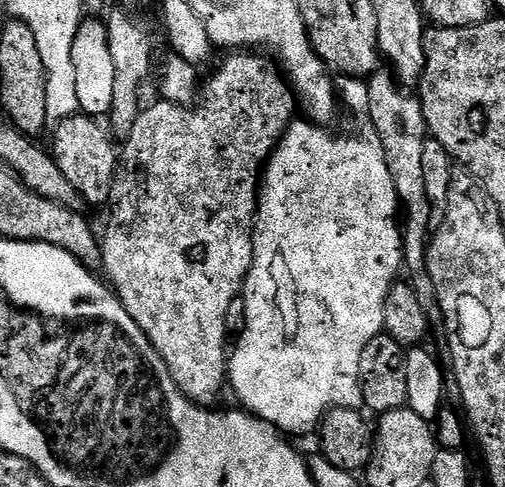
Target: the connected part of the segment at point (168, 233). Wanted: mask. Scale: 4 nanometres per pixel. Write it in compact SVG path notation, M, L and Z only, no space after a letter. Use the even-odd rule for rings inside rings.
M237 50L229 56L221 65L217 68L217 73L210 78L209 81L204 81L203 87L199 92L199 99L192 106L186 106L184 104L173 104L170 100L161 100L153 104L150 108L147 106L142 107L138 114L138 120L135 122L129 136L124 137L123 147L119 152L119 163L117 166L117 181L113 187L113 198L111 201L111 209L113 208L113 213L109 216L109 233L103 236L103 243L101 244L101 255L103 269L105 268L104 275L107 277L108 283L111 285L112 291L117 293L117 299L120 300L123 307L127 310L127 314L131 314L131 318L135 318L135 322L143 330L143 334L147 334L147 338L155 346L155 350L160 356L165 360L165 365L169 371L170 376L173 377L173 381L179 386L181 393L189 400L195 401L196 404L202 406L212 405L213 399L221 392L221 387L226 387L227 384L227 344L225 348L225 340L227 341L227 333L225 331L225 323L227 322L227 312L228 307L231 306L231 302L237 296L242 295L243 289L245 287L245 279L249 277L249 271L253 265L253 237L255 235L255 225L257 222L257 201L259 199L259 181L263 176L263 169L268 164L273 151L277 149L277 142L285 135L285 131L289 129L290 124L293 123L295 119L295 113L298 111L299 105L295 99L294 93L291 91L290 85L287 83L286 77L283 75L282 69L278 67L276 63L268 55L265 54L250 54L245 50Z

